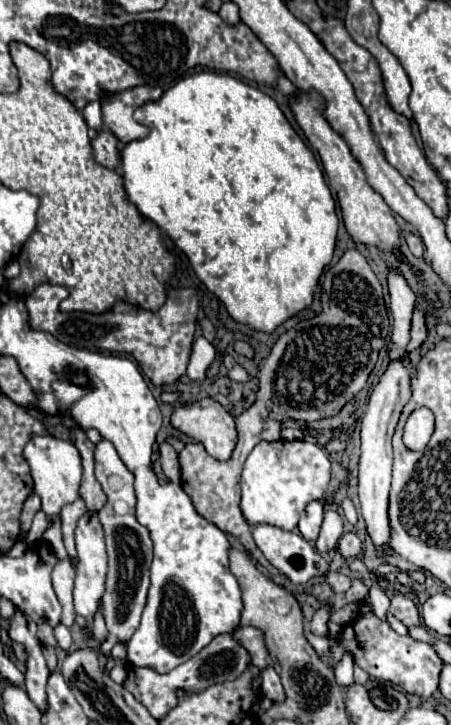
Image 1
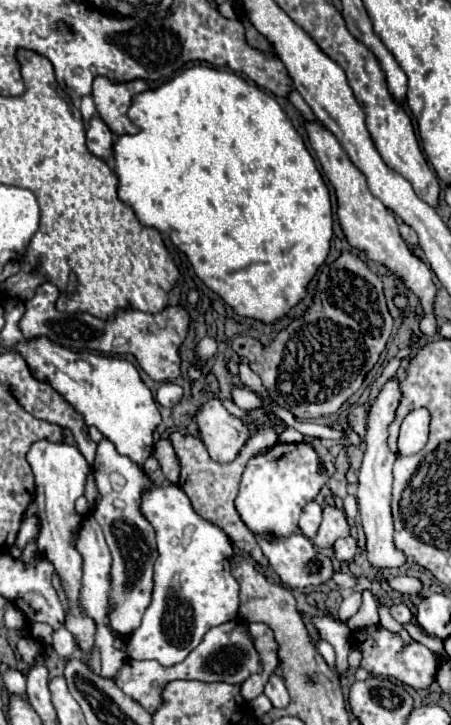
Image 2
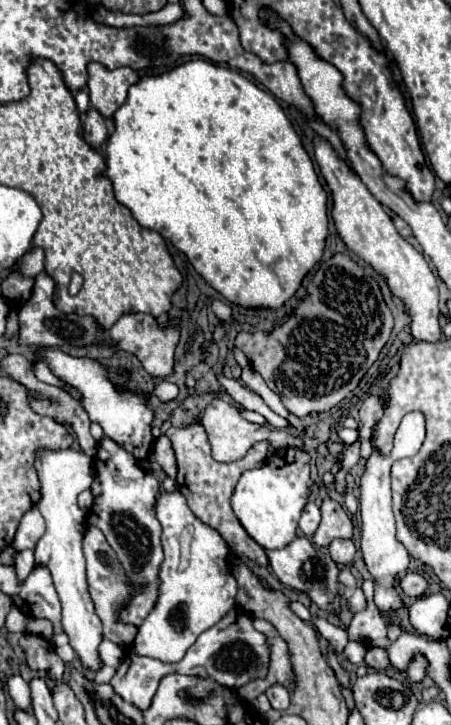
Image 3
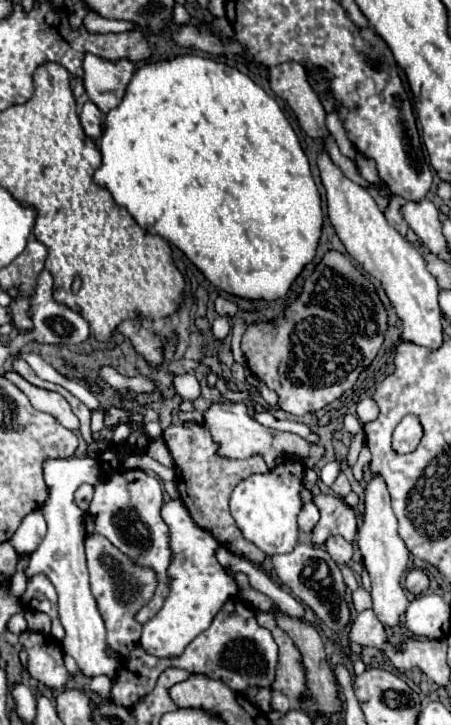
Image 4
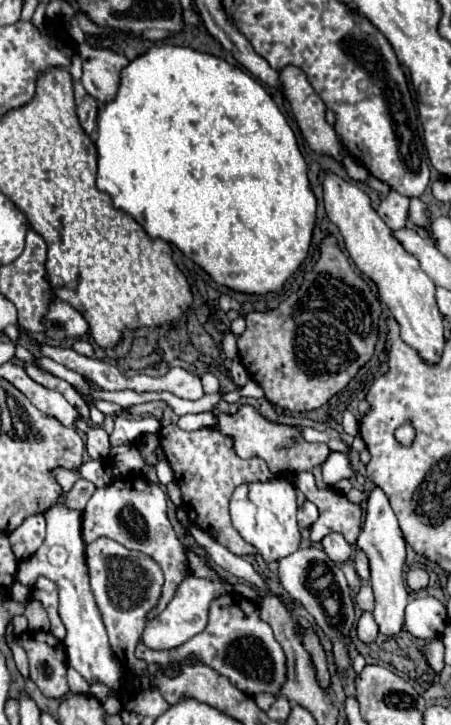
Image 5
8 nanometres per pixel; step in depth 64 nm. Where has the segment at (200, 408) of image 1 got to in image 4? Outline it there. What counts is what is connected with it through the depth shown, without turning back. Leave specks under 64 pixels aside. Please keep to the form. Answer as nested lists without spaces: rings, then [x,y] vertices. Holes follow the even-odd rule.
[[[204,414],[204,422],[206,422],[206,428],[212,432],[214,440],[220,444],[220,454],[222,456],[228,456],[228,458],[248,458],[248,456],[262,456],[268,464],[268,468],[276,468],[284,456],[290,456],[290,454],[278,454],[278,448],[272,448],[272,438],[276,434],[276,430],[270,430],[266,426],[262,426],[260,422],[256,422],[250,414],[228,414],[228,418],[220,418],[222,414]]]

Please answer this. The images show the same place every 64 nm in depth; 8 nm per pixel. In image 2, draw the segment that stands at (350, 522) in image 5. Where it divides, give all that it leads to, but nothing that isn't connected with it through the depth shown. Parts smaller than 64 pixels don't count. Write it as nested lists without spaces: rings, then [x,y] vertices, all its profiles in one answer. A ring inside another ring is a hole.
[[[324,506],[322,512],[322,524],[318,528],[318,534],[314,538],[314,544],[318,548],[330,548],[338,536],[348,536],[350,534],[350,526],[346,522],[346,514],[336,508],[336,506]]]

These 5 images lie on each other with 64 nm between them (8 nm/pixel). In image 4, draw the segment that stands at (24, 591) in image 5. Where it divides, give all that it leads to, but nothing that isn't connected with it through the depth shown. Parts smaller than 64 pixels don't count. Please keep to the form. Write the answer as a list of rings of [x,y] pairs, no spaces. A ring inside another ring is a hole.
[[[24,558],[20,560],[20,564],[18,564],[18,572],[12,576],[12,580],[10,580],[10,594],[12,596],[16,596],[16,598],[20,598],[22,594],[24,594],[24,590],[26,590],[26,580],[24,580]]]

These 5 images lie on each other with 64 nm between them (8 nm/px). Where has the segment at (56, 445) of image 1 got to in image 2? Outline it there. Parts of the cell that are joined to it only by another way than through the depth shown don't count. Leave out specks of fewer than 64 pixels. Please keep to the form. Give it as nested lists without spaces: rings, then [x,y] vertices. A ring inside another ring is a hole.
[[[40,440],[32,444],[28,452],[28,462],[32,466],[34,478],[36,478],[36,506],[38,506],[38,516],[42,522],[40,536],[38,536],[38,556],[46,558],[52,562],[54,572],[60,578],[62,590],[68,600],[68,610],[66,610],[66,620],[64,628],[74,634],[76,644],[84,650],[90,652],[94,648],[94,634],[96,634],[96,622],[84,614],[84,608],[80,606],[80,588],[82,588],[82,556],[72,544],[74,536],[80,530],[82,516],[74,510],[74,502],[84,494],[86,488],[86,478],[88,478],[88,462],[80,454],[78,448],[68,446],[68,444],[52,444],[48,440]]]

